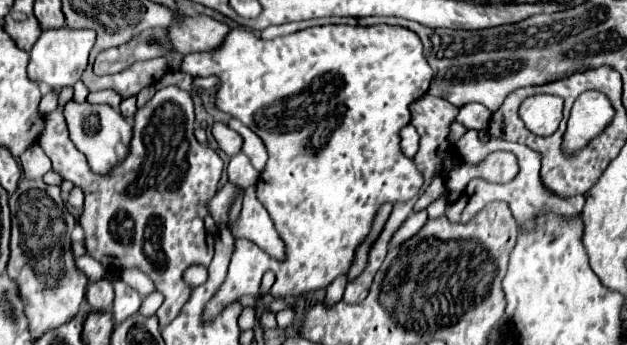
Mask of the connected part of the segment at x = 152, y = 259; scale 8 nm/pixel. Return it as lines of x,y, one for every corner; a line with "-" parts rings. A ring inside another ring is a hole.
164,87
156,93
144,107
140,107
134,115
134,137
130,143
128,157
112,167
108,175
92,173
86,157
74,147
68,137
66,121
62,109
46,115
46,129
40,137
40,147
50,157
54,171
58,171
64,179
82,187
86,201
84,211
80,215
80,225
84,229
84,245
86,253
92,255
102,267
108,269
140,269
144,271
156,285
156,289
164,295
164,305
158,311
158,319
162,325
168,325
186,299
190,299
192,287
184,281
184,271
190,265
210,265
214,257
214,235
216,223
208,213
206,203
216,195
218,181
222,175
222,159
216,155
212,147
204,147
194,137
194,105
188,91
180,87

